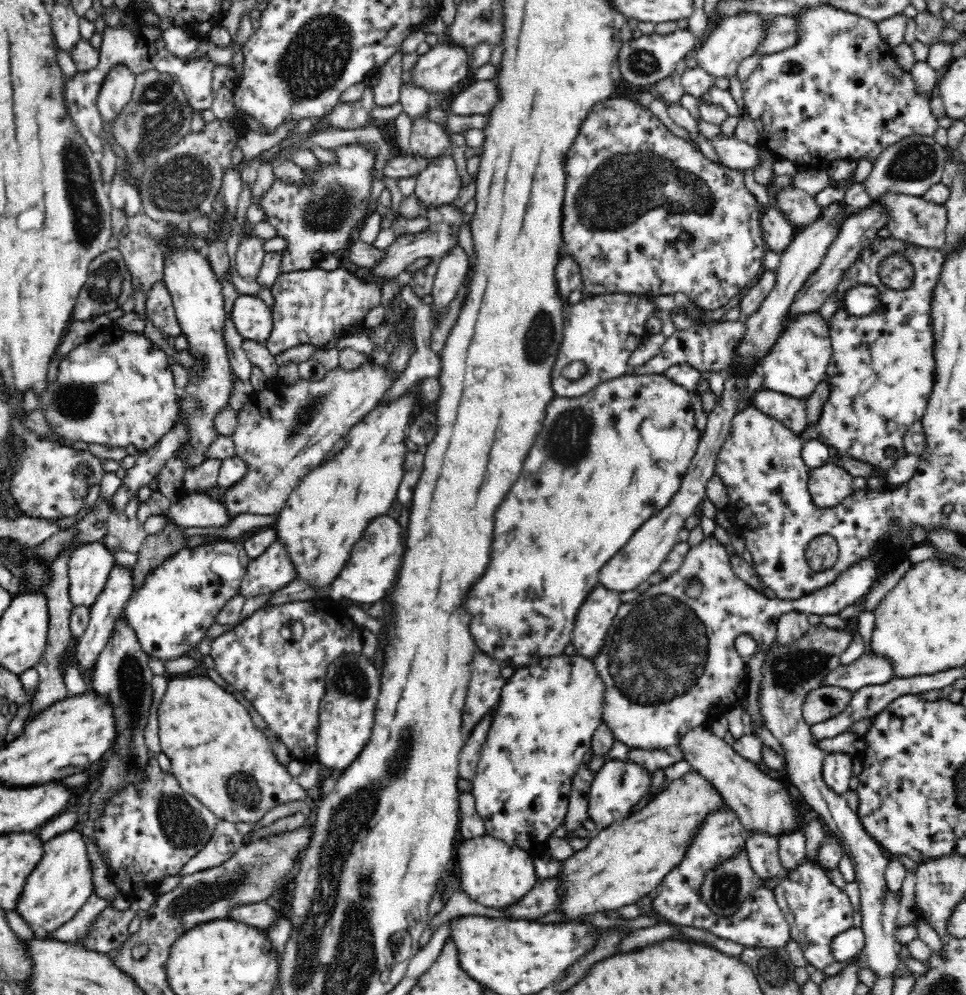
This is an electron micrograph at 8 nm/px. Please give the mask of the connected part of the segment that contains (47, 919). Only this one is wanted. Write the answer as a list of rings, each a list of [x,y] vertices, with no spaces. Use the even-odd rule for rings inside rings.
[[[73,829],[64,831],[44,844],[44,854],[40,862],[36,864],[36,868],[32,869],[32,874],[26,878],[26,884],[16,899],[15,911],[31,929],[33,936],[42,940],[48,939],[52,932],[56,932],[62,924],[66,924],[82,908],[90,895],[96,894],[92,878],[93,871],[84,835]]]

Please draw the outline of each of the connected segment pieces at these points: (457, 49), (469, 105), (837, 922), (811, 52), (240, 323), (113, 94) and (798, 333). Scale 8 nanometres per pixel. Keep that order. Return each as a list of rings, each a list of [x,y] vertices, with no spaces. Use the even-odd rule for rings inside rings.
[[[442,40],[431,46],[427,53],[416,57],[413,68],[404,76],[409,75],[416,85],[428,92],[450,92],[452,87],[458,87],[466,79],[470,58],[466,47]]]
[[[496,78],[472,82],[456,94],[450,104],[453,114],[468,116],[473,114],[488,115],[500,102],[500,83]]]
[[[806,860],[798,868],[788,871],[774,891],[789,924],[789,935],[800,946],[807,962],[820,970],[834,964],[836,959],[830,952],[830,940],[853,924],[855,912],[845,890],[834,886],[814,860]]]
[[[824,2],[809,7],[800,8],[790,16],[795,22],[797,28],[797,43],[784,50],[773,52],[772,54],[762,55],[753,70],[752,75],[748,76],[746,82],[742,82],[743,98],[745,100],[746,110],[756,128],[758,128],[759,146],[764,150],[771,152],[776,158],[790,160],[794,164],[803,166],[814,166],[821,160],[854,160],[858,162],[862,158],[873,160],[877,154],[886,148],[889,144],[894,144],[897,140],[910,136],[911,134],[919,134],[933,136],[937,130],[937,118],[932,114],[930,109],[930,97],[915,88],[910,72],[904,71],[894,56],[892,47],[884,42],[883,36],[880,35],[877,23],[868,19],[868,17],[860,16],[853,12],[848,12],[840,7],[836,7],[832,3]]]
[[[242,294],[233,305],[232,319],[243,339],[265,344],[272,335],[275,316],[257,295]]]
[[[117,67],[104,80],[97,98],[97,109],[104,124],[114,124],[128,102],[132,100],[135,87],[135,76],[128,69]]]
[[[819,310],[798,313],[788,320],[777,342],[759,364],[763,386],[795,398],[808,398],[816,384],[832,369],[832,354],[829,320]]]

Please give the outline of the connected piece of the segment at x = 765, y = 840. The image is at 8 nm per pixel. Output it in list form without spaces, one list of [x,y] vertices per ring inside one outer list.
[[[752,829],[746,839],[745,852],[751,869],[760,880],[770,880],[785,874],[776,836]]]

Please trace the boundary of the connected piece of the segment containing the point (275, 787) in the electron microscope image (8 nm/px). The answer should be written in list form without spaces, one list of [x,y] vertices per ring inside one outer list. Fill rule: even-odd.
[[[202,670],[193,674],[169,677],[168,685],[158,704],[158,736],[162,752],[171,763],[171,774],[176,778],[185,796],[192,795],[204,804],[219,820],[233,823],[258,822],[271,809],[308,798],[302,788],[280,764],[271,749],[268,737],[252,722],[244,704],[219,686]]]

